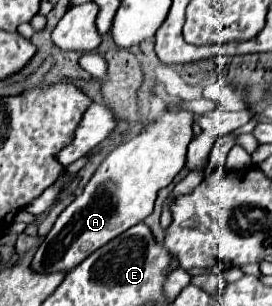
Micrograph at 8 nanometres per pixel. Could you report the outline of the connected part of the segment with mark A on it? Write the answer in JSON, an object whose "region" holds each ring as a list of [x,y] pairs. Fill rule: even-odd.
{"region":[[[163,113],[141,135],[121,143],[99,165],[83,193],[57,217],[53,229],[39,245],[31,269],[35,273],[69,273],[93,251],[141,223],[153,211],[157,191],[167,187],[185,165],[187,145],[193,139],[193,113]]]}

